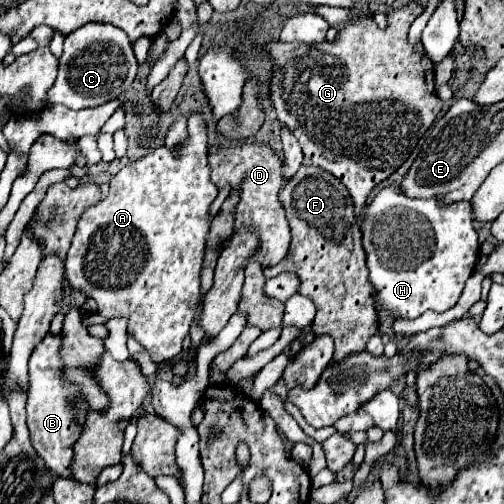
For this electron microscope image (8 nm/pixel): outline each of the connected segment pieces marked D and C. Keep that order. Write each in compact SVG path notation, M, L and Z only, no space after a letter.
M244 143L238 147L212 149L208 153L208 163L212 167L212 183L218 189L226 185L242 189L240 203L236 207L234 229L238 231L242 227L252 227L254 233L260 233L260 239L262 239L260 251L250 261L258 261L262 263L262 267L276 265L278 261L282 261L290 245L290 227L288 227L284 209L280 207L280 201L278 201L278 191L280 187L284 187L286 179L282 179L282 163L276 157L276 153L268 145Z
M86 23L84 27L76 29L72 35L66 37L64 53L60 57L58 79L52 91L48 91L48 99L50 103L62 103L72 109L96 107L100 103L106 103L108 99L122 97L134 81L136 69L138 63L132 45L122 29L108 23Z

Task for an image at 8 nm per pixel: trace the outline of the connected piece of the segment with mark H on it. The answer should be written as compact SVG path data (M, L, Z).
M390 185L366 205L366 217L360 219L358 225L362 229L366 265L370 269L370 281L376 287L376 299L390 315L416 319L428 309L444 313L458 303L466 279L474 273L480 247L478 235L472 227L472 207L468 201L440 207L436 199L408 199L400 193L398 185Z

